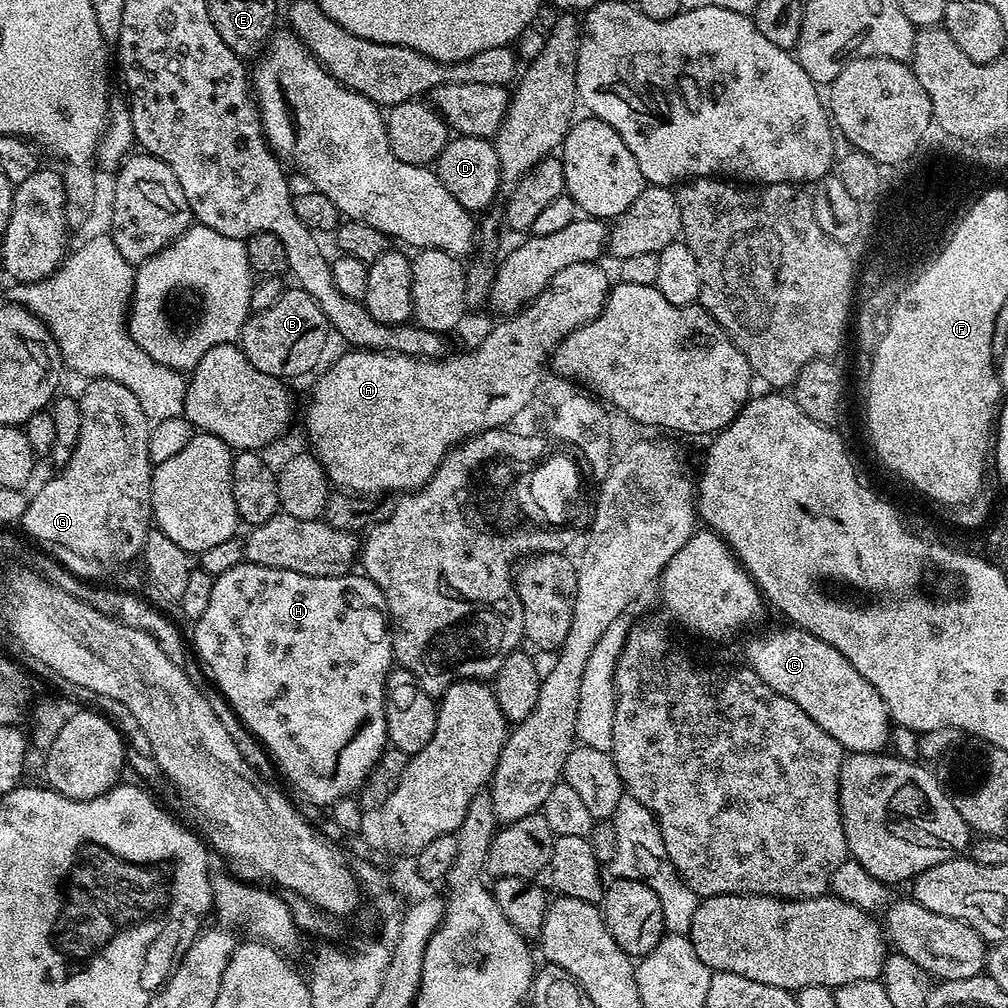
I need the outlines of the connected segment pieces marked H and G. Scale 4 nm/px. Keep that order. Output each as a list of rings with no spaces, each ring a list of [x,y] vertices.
[[[241,562],[234,570],[226,570],[214,579],[214,590],[210,590],[210,606],[202,618],[194,621],[196,628],[192,632],[191,647],[196,647],[202,663],[208,667],[212,680],[219,693],[225,697],[229,706],[240,717],[241,722],[260,741],[275,767],[284,771],[284,776],[305,796],[316,804],[331,806],[337,800],[351,797],[359,790],[364,780],[386,749],[386,710],[384,698],[386,678],[394,667],[392,654],[392,634],[390,621],[386,615],[388,607],[384,601],[384,591],[369,576],[363,574],[345,574],[342,576],[311,576],[298,574],[294,570],[278,570],[270,566],[258,566]]]
[[[102,378],[101,380],[88,380],[85,383],[84,393],[79,393],[80,409],[82,410],[82,434],[78,434],[78,446],[74,450],[74,454],[70,458],[70,462],[64,464],[53,480],[48,480],[33,496],[30,496],[28,505],[24,511],[24,515],[20,517],[18,524],[22,529],[23,535],[29,541],[37,540],[39,547],[43,551],[49,553],[56,559],[66,570],[70,570],[76,576],[83,580],[91,582],[107,581],[107,576],[115,574],[119,568],[124,568],[132,559],[139,557],[144,551],[144,543],[150,531],[152,519],[152,470],[153,463],[148,459],[148,443],[150,442],[150,421],[146,418],[146,414],[142,410],[142,406],[138,406],[138,398],[134,398],[134,394],[130,394],[130,390],[126,390],[126,386],[122,386],[122,382],[114,382],[110,378]]]

